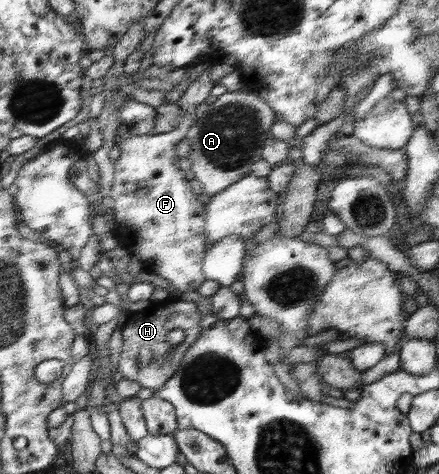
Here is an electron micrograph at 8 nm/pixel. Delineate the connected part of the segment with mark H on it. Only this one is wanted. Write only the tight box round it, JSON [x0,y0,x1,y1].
[117,298,201,388]

